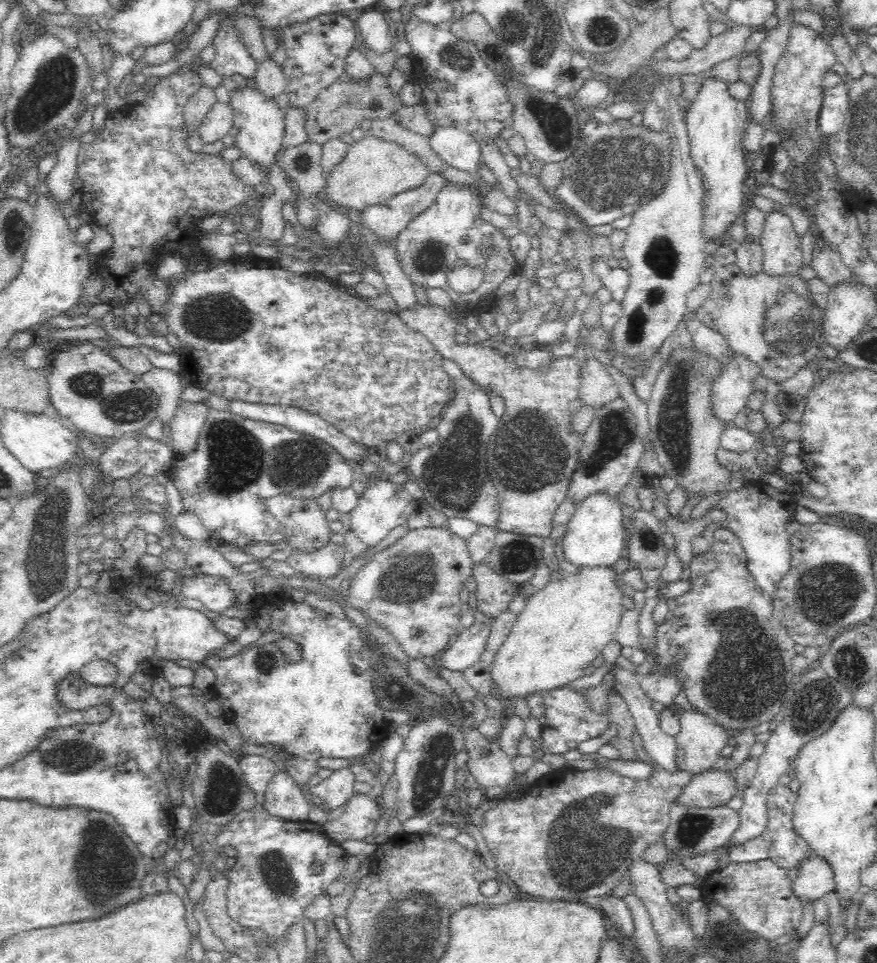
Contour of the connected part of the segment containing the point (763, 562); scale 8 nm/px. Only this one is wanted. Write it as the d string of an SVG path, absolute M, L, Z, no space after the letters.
M763 480L746 483L742 488L718 496L708 514L720 513L720 520L708 521L707 527L728 530L740 542L747 557L747 570L764 592L772 595L776 584L784 578L790 568L787 525L791 522L786 510L788 501L794 498L786 492L771 487Z

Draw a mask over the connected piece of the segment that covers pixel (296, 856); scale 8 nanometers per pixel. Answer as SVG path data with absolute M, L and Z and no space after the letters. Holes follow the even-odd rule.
M260 754L244 755L239 758L250 793L256 798L252 808L247 811L237 812L230 824L217 836L213 847L232 846L237 852L237 859L234 866L229 869L227 874L227 885L225 890L226 912L234 923L246 929L258 928L266 938L260 942L264 947L281 946L284 938L291 928L298 923L302 923L306 908L318 898L327 894L326 888L340 878L345 872L344 864L348 854L340 845L332 844L323 835L321 825L314 824L309 820L304 822L290 822L270 816L263 807L264 790L268 781L279 771L276 764L267 757ZM321 862L323 868L320 875L312 873L312 864Z

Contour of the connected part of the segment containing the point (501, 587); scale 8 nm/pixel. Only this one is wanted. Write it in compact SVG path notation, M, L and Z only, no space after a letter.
M486 564L473 567L471 576L476 581L477 602L475 603L475 610L490 618L508 609L508 604L514 594L523 591L523 588L514 586L512 583L502 580L498 575L494 575L486 567Z

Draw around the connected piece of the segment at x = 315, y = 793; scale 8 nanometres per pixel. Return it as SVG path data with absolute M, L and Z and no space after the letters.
M347 768L334 771L330 777L312 787L310 794L320 802L330 818L330 812L340 810L356 794L353 776Z

